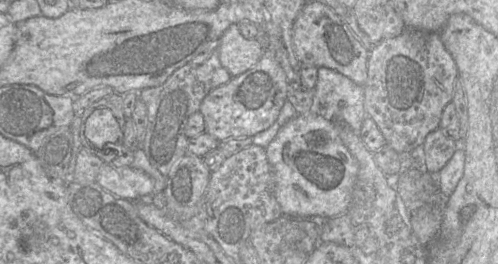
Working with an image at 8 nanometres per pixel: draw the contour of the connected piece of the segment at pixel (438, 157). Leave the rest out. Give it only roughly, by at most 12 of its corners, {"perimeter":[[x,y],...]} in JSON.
{"perimeter":[[441,128],[423,143],[425,169],[440,171],[457,149]]}

